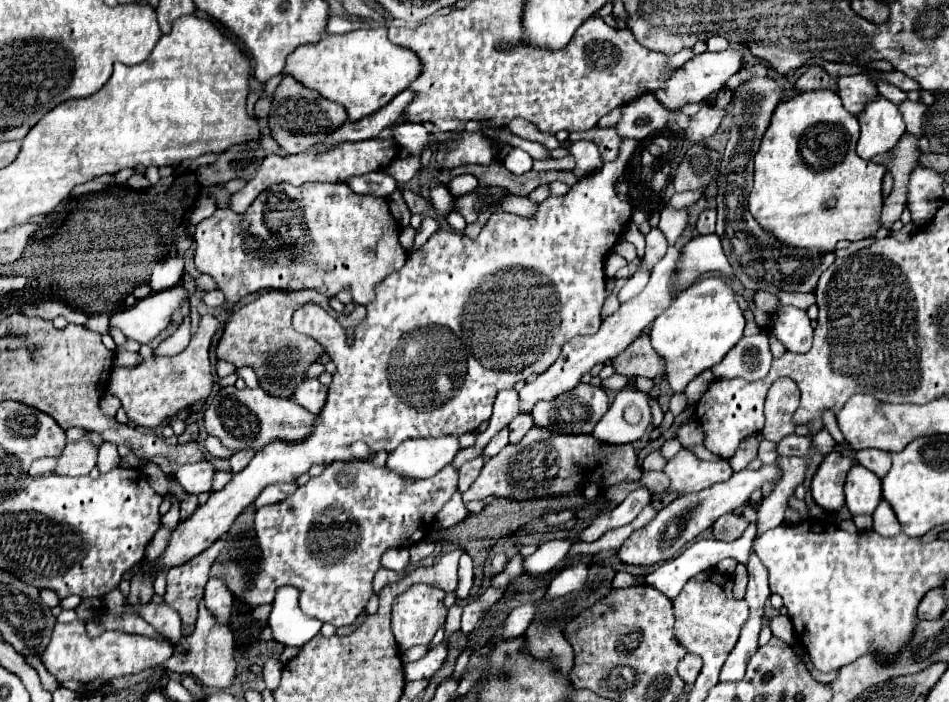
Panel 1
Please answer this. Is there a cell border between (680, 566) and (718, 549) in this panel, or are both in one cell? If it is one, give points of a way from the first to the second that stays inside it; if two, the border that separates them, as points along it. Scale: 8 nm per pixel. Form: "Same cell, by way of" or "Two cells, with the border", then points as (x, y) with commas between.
Same cell, by way of (706, 556)

